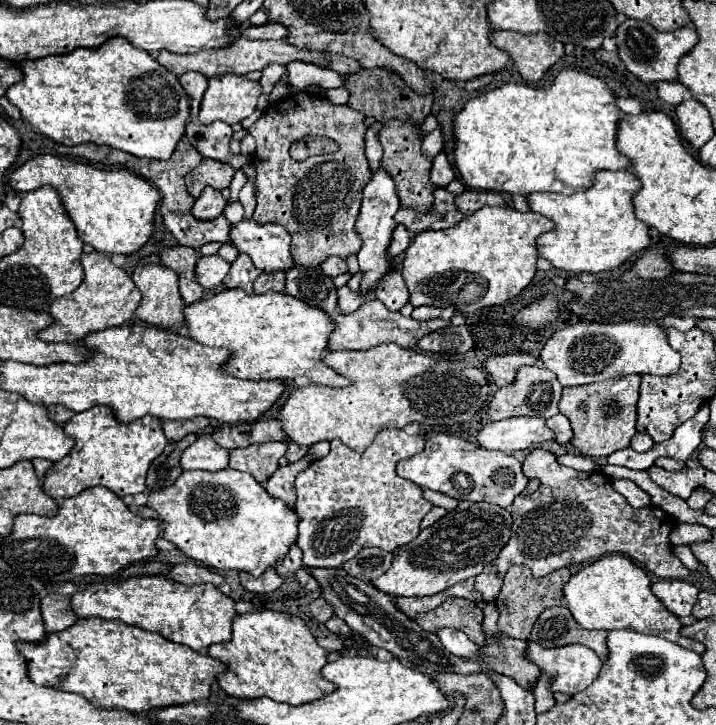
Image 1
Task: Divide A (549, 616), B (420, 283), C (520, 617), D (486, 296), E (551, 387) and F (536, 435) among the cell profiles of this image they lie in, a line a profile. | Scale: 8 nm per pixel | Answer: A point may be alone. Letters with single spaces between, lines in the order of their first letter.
A
B D
C
E
F

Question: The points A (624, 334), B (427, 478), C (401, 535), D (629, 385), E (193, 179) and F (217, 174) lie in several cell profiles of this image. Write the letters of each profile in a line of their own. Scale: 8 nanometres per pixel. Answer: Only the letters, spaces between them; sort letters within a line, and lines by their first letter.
A
B
C
D
E F

